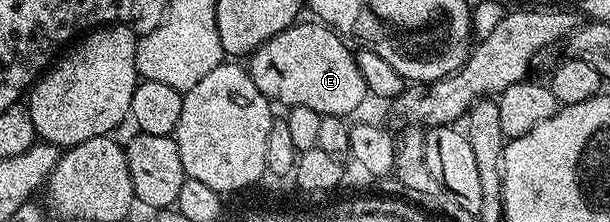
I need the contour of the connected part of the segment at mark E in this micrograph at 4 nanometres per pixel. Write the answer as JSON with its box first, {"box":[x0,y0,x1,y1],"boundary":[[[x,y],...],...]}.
{"box":[247,22,370,117],"boundary":[[[297,22],[260,45],[247,61],[248,75],[252,77],[254,86],[258,86],[258,90],[269,102],[275,102],[277,105],[278,103],[284,104],[285,109],[310,106],[310,110],[314,110],[321,117],[351,117],[351,112],[364,99],[369,99],[370,93],[366,86],[366,78],[362,78],[362,70],[358,70],[358,62],[353,49],[350,50],[344,45],[345,37],[326,24],[311,23]]]}

